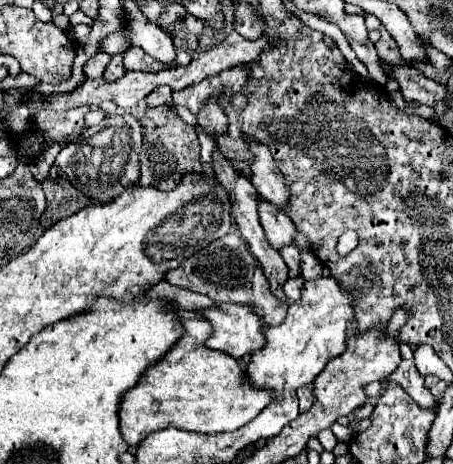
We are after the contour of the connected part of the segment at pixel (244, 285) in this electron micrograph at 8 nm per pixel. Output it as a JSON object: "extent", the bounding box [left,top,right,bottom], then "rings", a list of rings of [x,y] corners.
{"extent":[166,232,290,326],"rings":[[[230,232],[218,242],[208,244],[200,252],[192,254],[188,260],[184,260],[176,270],[170,270],[166,274],[166,280],[174,286],[184,286],[194,292],[206,294],[216,302],[232,302],[232,304],[246,304],[256,310],[256,314],[264,316],[264,320],[272,326],[278,326],[284,322],[284,314],[290,306],[290,300],[278,300],[270,286],[268,278],[264,278],[264,270],[260,262],[250,254],[248,244],[240,238],[240,234]]]}

